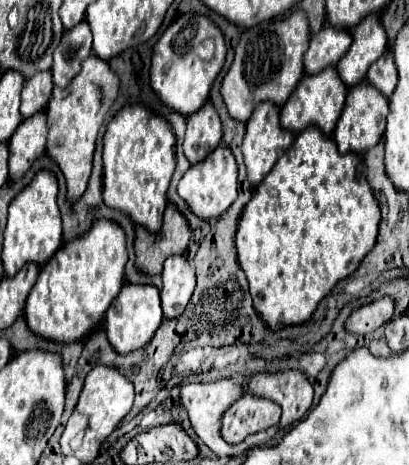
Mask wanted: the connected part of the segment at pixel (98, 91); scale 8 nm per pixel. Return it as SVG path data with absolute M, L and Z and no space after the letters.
M89 55L83 61L81 73L71 79L65 89L53 89L53 97L47 105L49 115L49 139L47 153L61 167L67 181L67 199L75 201L87 189L87 179L91 175L91 159L95 151L97 131L103 123L103 117L111 109L119 93L119 79L113 75L109 65L97 55Z

